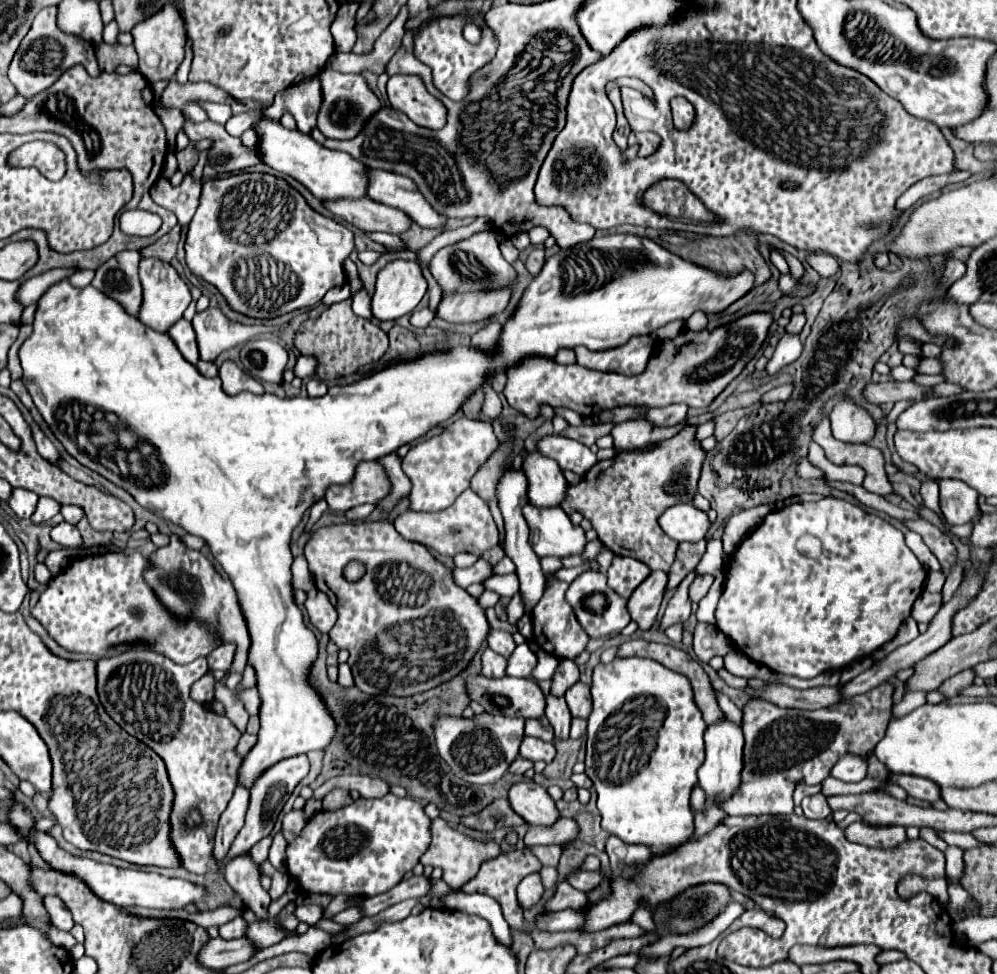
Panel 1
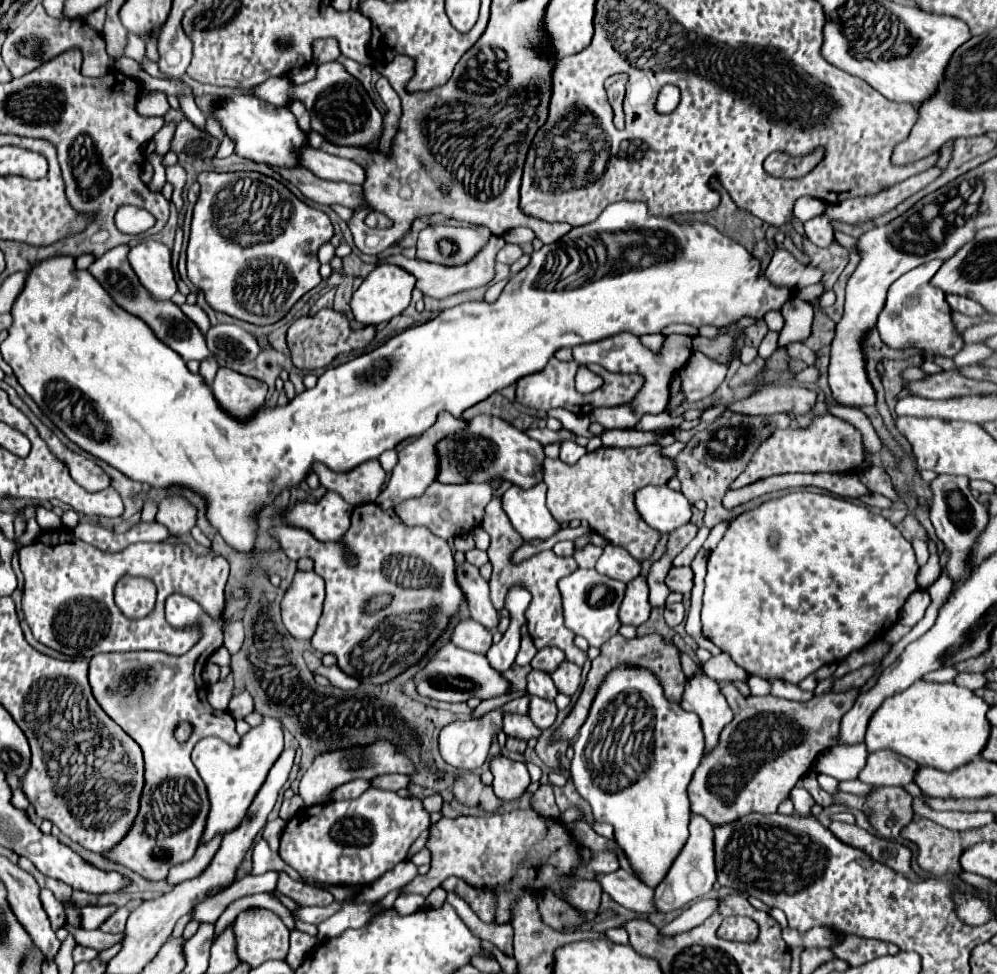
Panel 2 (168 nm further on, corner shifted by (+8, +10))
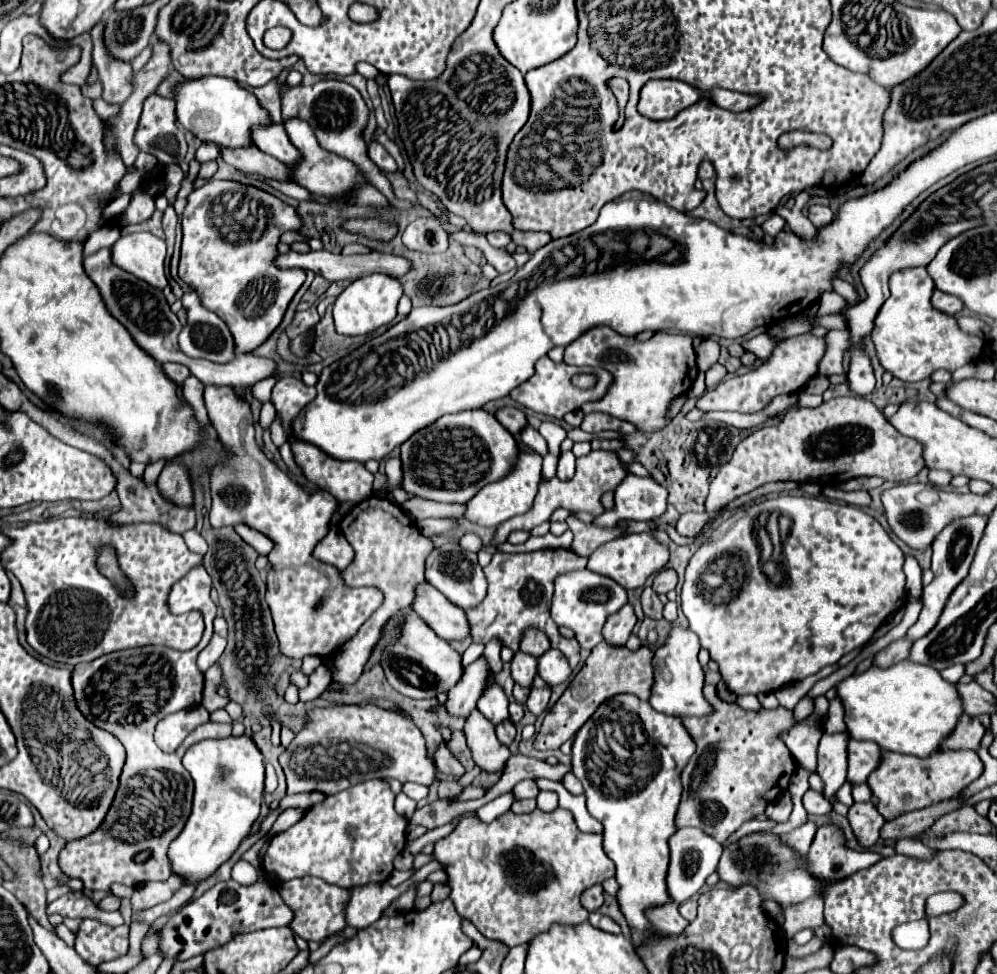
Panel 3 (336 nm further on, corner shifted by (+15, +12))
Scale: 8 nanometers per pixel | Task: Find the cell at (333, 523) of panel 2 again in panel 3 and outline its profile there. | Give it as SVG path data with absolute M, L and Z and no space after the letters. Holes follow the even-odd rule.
M206 388L204 390L204 400L206 400L206 410L212 426L218 432L218 438L224 446L224 450L230 454L226 462L216 464L210 470L210 496L212 496L212 508L210 508L210 524L214 528L222 526L234 526L234 524L248 524L250 528L260 530L266 534L272 542L274 548L268 554L270 560L270 570L266 578L266 600L272 610L276 634L280 640L280 650L284 656L300 660L308 654L328 658L336 650L340 650L358 630L360 626L370 618L370 614L380 606L382 594L376 588L350 588L344 584L340 570L316 560L312 556L312 550L316 544L328 534L330 528L330 518L332 512L338 508L338 500L326 492L318 490L314 494L308 494L298 486L286 472L282 472L266 454L258 448L254 440L254 426L252 426L252 414L250 414L250 404L248 400L242 400L234 394L234 388Z

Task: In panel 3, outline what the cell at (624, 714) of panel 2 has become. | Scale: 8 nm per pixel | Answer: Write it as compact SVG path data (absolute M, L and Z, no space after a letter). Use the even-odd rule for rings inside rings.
M620 694L604 702L574 738L572 772L584 786L588 812L604 824L604 852L616 864L616 882L620 886L616 900L630 926L634 948L640 948L650 940L652 934L656 934L656 928L646 918L646 910L672 902L672 896L668 896L666 888L666 872L670 860L668 838L672 832L676 832L674 814L682 794L680 772L694 754L694 748L696 744L682 726L680 718L660 714L648 702L642 702L630 694ZM614 714L628 718L628 728L622 728L624 742L618 742L614 736Z

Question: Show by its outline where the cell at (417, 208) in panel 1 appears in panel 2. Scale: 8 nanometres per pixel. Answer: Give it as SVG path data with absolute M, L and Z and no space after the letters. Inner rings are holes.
M305 148L299 156L301 166L311 170L315 176L325 180L339 180L349 184L363 184L367 178L363 166L359 166L355 160L345 160L339 156L331 156L323 150Z

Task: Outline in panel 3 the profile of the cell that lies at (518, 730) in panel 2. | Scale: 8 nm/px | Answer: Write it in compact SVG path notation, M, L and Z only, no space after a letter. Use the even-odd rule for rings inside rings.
M494 676L492 680L488 680L488 688L484 688L480 700L476 702L476 708L494 724L500 724L504 720L510 718L508 714L508 696L504 694L504 690L496 684Z

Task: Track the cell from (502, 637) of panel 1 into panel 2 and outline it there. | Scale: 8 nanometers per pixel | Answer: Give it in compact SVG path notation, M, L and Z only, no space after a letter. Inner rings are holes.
M463 562L457 566L457 582L465 594L465 600L471 610L471 618L475 622L481 622L487 630L495 632L499 624L499 614L491 604L489 598L489 584L481 578L479 568L471 566L469 562Z

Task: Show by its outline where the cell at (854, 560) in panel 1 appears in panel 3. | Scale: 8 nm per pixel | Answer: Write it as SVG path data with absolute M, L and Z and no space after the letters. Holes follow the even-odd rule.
M778 496L738 510L704 540L686 566L680 594L682 612L690 622L690 630L700 638L702 648L706 648L710 658L718 664L720 678L732 694L774 692L784 684L816 674L828 664L836 664L844 654L866 644L876 628L906 602L906 576L902 566L902 550L884 528L860 508L834 504L822 498ZM772 512L792 518L792 532L782 550L786 558L786 576L778 584L762 568L762 552L756 534L760 516Z

